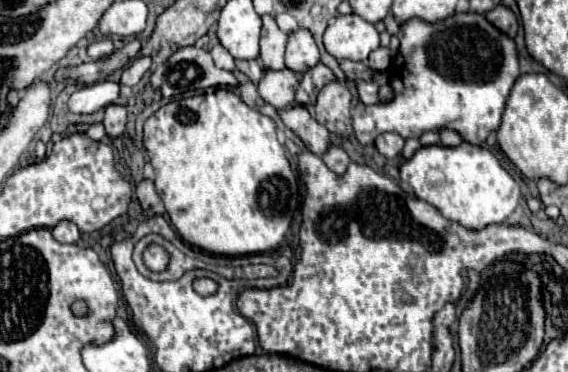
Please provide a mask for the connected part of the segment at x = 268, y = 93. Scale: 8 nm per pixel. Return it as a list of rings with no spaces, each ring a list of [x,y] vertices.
[[[291,69],[265,71],[259,83],[259,93],[265,99],[265,103],[273,105],[275,109],[287,109],[295,105],[297,87],[299,81]]]

